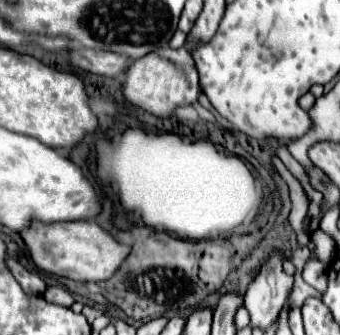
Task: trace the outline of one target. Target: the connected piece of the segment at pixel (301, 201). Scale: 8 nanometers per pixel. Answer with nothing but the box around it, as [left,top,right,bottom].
[273,155,309,245]

